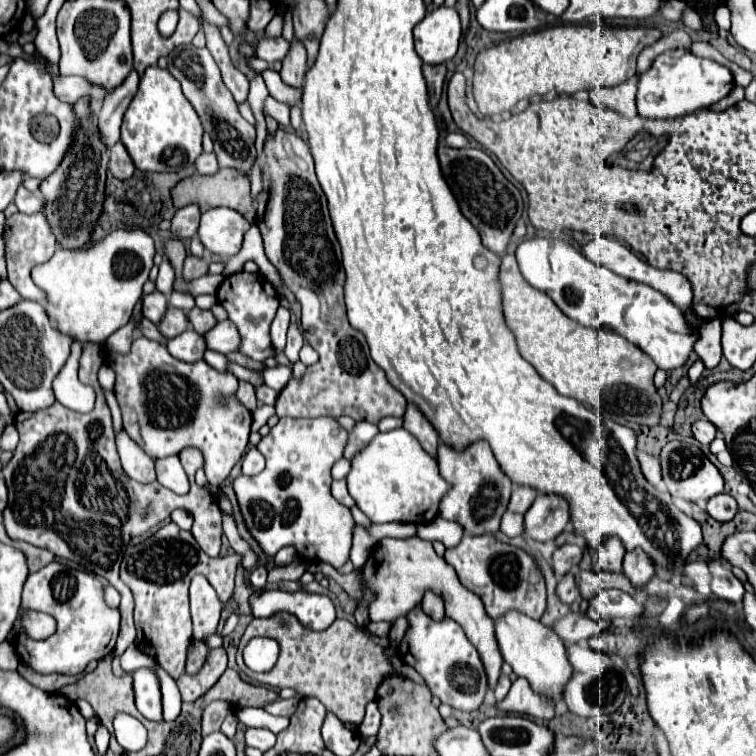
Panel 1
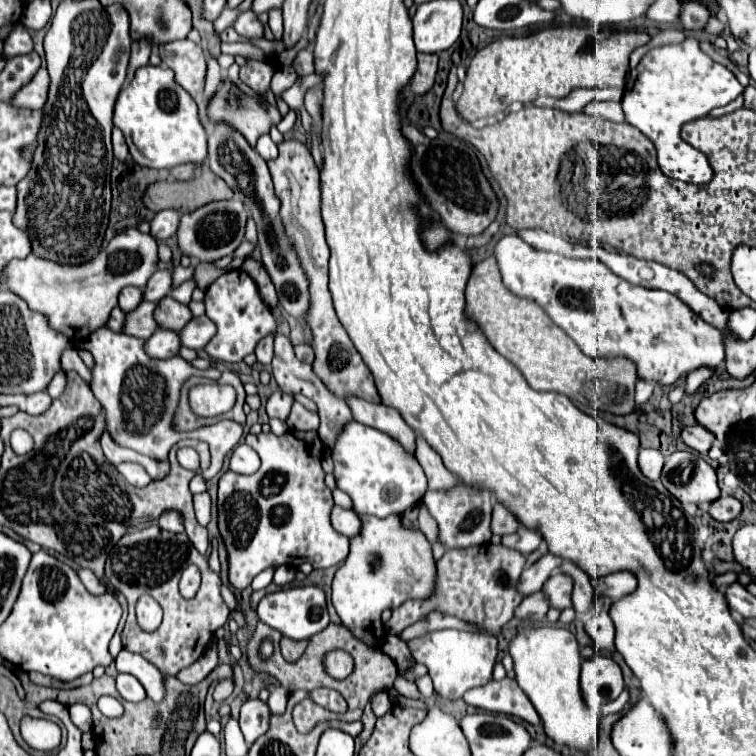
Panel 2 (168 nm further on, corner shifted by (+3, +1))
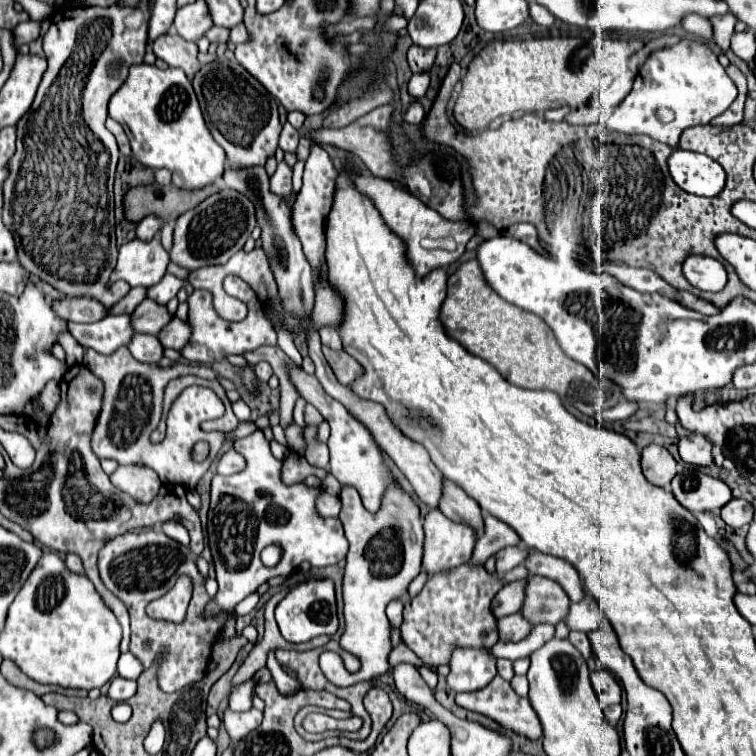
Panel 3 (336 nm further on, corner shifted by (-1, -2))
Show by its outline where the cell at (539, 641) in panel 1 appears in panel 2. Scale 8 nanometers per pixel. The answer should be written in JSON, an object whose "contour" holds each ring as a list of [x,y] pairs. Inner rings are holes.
{"contour":[[[557,625],[519,629],[519,633],[511,639],[509,653],[515,661],[517,683],[539,713],[547,737],[551,737],[557,745],[571,747],[579,753],[595,753],[599,723],[587,711],[587,705],[581,697],[581,655],[575,635]]]}

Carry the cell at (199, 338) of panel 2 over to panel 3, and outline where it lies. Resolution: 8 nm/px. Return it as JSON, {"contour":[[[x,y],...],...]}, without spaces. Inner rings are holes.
{"contour":[[[173,318],[165,330],[159,334],[159,340],[165,348],[175,348],[175,350],[181,350],[189,344],[191,340],[191,324],[189,322],[183,322],[179,318]]]}

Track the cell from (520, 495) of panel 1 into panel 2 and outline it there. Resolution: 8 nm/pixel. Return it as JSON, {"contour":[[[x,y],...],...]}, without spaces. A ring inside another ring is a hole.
{"contour":[[[497,503],[493,507],[491,529],[493,529],[493,535],[499,535],[499,537],[511,535],[511,533],[515,533],[519,529],[519,521],[515,519],[515,515],[507,507],[503,507],[501,503]]]}

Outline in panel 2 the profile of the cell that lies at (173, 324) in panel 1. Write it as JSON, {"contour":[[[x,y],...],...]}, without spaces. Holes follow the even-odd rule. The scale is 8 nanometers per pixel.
{"contour":[[[143,301],[141,305],[137,305],[137,309],[125,313],[125,335],[131,337],[139,337],[139,339],[149,339],[153,329],[157,329],[157,323],[153,319],[153,311],[155,311],[155,303],[151,301]]]}

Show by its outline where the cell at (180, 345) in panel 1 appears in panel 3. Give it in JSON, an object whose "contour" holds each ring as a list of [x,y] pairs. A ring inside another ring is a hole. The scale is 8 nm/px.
{"contour":[[[135,334],[129,350],[133,352],[133,356],[139,362],[147,362],[147,364],[157,364],[163,358],[163,346],[161,340],[157,336],[149,336],[149,334]]]}

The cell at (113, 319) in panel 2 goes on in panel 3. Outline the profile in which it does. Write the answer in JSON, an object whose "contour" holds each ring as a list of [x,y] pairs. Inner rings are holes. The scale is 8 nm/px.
{"contour":[[[89,296],[55,302],[53,310],[67,322],[97,322],[109,316],[109,308]]]}

